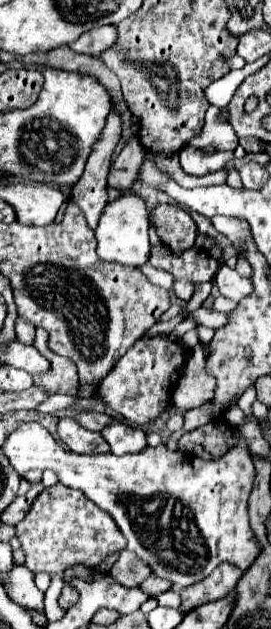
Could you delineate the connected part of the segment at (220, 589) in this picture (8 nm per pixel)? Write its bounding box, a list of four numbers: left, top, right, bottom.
[180,563,242,613]

